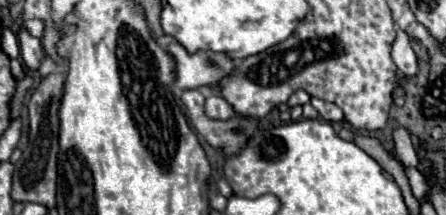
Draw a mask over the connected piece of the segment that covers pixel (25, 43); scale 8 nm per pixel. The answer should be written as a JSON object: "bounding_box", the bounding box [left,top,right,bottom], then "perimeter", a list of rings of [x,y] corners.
{"bounding_box":[18,30,42,70],"perimeter":[[[26,30],[18,32],[18,42],[20,42],[20,58],[22,64],[28,70],[38,70],[40,58],[42,58],[42,44],[38,38],[30,36]]]}

